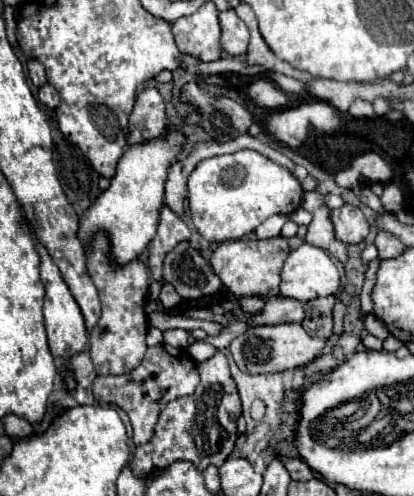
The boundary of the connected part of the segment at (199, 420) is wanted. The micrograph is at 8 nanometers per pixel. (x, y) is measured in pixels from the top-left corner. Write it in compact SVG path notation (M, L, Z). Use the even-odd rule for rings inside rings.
M217 351L209 361L199 363L197 369L201 383L197 385L195 393L169 401L159 415L151 441L136 447L131 467L139 477L155 469L165 469L165 463L175 461L191 461L197 469L203 471L209 465L219 467L231 455L237 439L235 421L241 415L241 401L235 389L235 381L229 373L227 357Z

